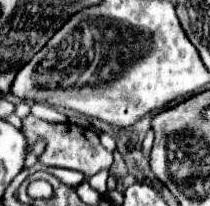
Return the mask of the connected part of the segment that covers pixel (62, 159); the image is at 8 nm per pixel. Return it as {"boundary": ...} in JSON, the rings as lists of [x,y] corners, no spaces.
{"boundary":[[[33,114],[25,116],[23,118],[23,134],[27,138],[27,152],[33,150],[35,142],[37,140],[45,140],[45,150],[41,152],[39,156],[39,162],[45,164],[45,166],[59,166],[59,168],[71,168],[71,170],[77,170],[77,172],[83,172],[86,178],[95,174],[95,166],[101,164],[101,170],[103,168],[109,168],[113,164],[113,154],[103,154],[103,146],[99,142],[99,134],[93,132],[91,128],[81,128],[77,124],[53,124],[53,122],[47,122],[47,120],[41,120]]]}

